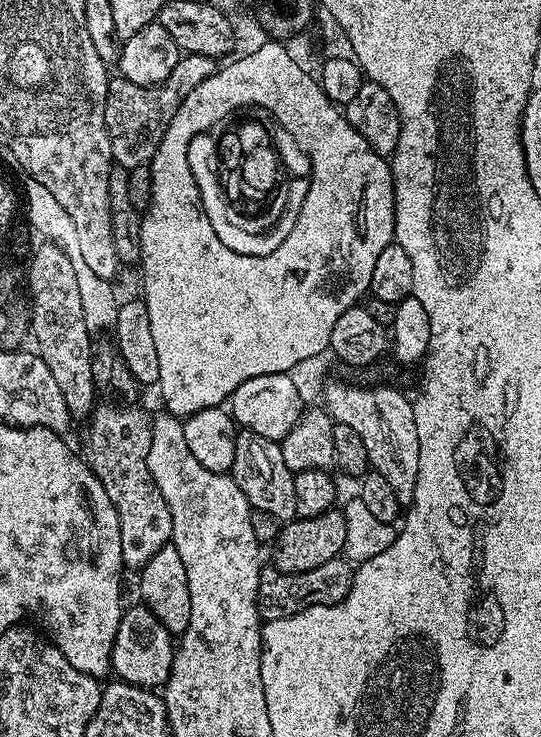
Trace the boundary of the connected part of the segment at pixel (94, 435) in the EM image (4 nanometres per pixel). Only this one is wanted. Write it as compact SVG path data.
M100 402L95 405L84 429L82 459L100 479L106 494L110 494L110 502L118 514L122 562L125 569L142 569L172 539L168 503L162 498L159 486L152 481L148 469L148 455L152 449L150 416L140 406Z

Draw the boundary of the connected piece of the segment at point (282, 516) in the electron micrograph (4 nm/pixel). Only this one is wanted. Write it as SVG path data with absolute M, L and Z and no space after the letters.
M241 431L236 438L230 475L257 513L269 512L279 522L297 519L294 510L294 474L286 466L286 458L282 458L277 441Z

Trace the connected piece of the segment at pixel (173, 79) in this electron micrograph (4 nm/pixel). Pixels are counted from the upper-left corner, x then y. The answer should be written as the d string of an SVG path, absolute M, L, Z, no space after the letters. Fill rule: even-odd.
M189 52L181 55L174 70L170 70L170 78L150 88L138 86L125 76L113 75L108 82L104 111L113 161L129 170L148 164L158 150L178 106L182 106L186 94L190 94L190 90L194 90L198 82L206 82L206 78L216 73L217 67L217 61L213 57Z

